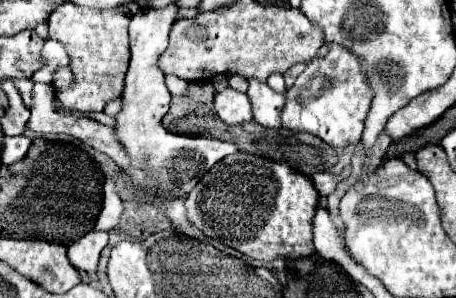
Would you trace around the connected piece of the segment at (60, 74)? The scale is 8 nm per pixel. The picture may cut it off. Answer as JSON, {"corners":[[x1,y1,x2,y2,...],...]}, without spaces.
{"corners":[[58,67,56,73,54,73,54,79,52,79,52,85,56,89,66,89,74,83,74,75,70,71,70,67]]}

